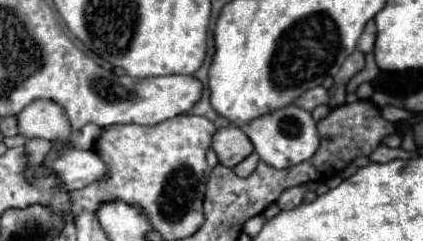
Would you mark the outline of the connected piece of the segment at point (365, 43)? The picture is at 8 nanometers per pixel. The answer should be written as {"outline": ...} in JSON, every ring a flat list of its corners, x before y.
{"outline":[[369,20,367,26,365,26,365,32,363,32,361,38,359,38,357,50,361,50,363,54,367,54,367,52,373,50,373,44,375,44,375,22]]}

